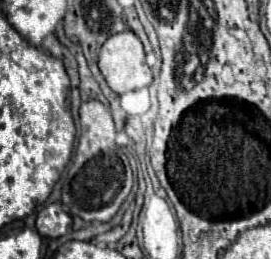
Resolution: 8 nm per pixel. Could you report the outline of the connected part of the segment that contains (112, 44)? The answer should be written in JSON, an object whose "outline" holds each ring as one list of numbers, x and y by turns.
{"outline":[[122,31,106,39,100,49,98,67,108,87,122,95,152,83,152,71,144,61,146,57,140,39,132,31]]}

